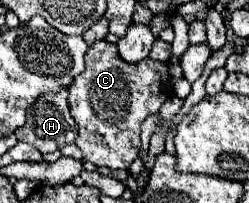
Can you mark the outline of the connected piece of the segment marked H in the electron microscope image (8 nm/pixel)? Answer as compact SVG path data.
M68 89L56 95L40 97L30 109L26 123L16 131L18 141L34 145L40 153L60 151L64 145L74 143L78 127L68 111Z

